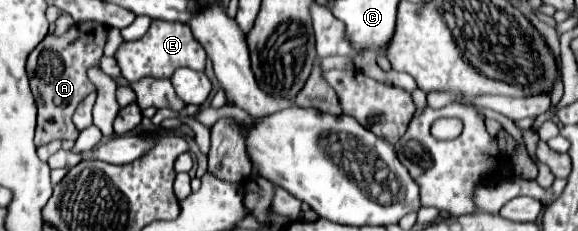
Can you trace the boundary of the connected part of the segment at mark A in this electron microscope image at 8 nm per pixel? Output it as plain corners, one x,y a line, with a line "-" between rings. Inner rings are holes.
79,22
73,24
65,34
47,34
35,50
29,54
27,60
27,76
31,82
31,90
35,96
35,104
39,108
37,112
37,132
35,132
35,144
43,146
53,140
77,140
79,132
71,122
71,116
75,108
97,90
97,86
89,80
87,70
91,66
99,66
103,56
103,46
107,42
109,26
101,22
-
55,54
61,56
65,68
55,68

